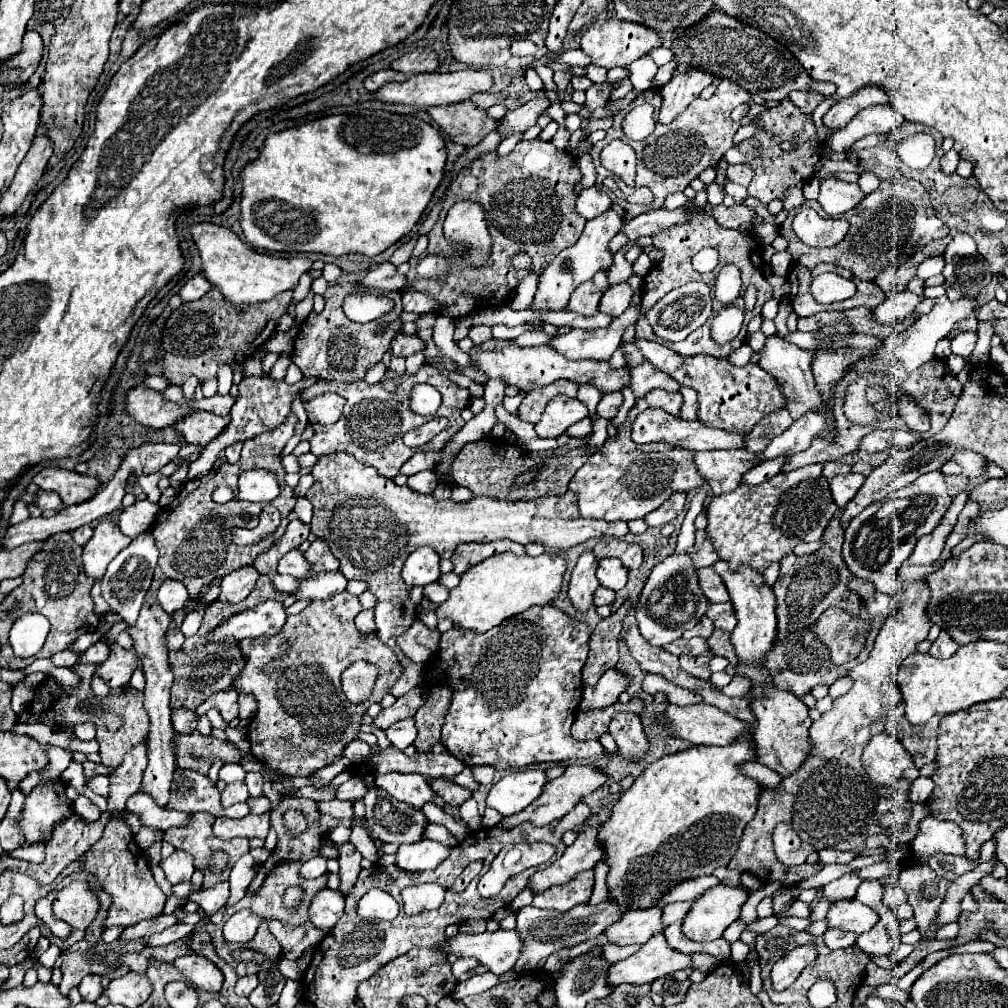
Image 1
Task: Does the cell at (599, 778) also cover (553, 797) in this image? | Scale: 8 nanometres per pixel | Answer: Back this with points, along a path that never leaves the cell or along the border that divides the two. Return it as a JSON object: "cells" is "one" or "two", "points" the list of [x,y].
{"cells":"one","points":[[575,783]]}

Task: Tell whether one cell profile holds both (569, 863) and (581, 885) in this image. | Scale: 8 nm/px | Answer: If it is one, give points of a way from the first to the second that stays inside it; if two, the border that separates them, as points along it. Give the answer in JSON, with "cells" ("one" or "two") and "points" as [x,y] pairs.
{"cells":"two","points":[[533,895],[539,894],[555,885],[567,884],[567,881],[573,880],[579,873],[594,869]]}

